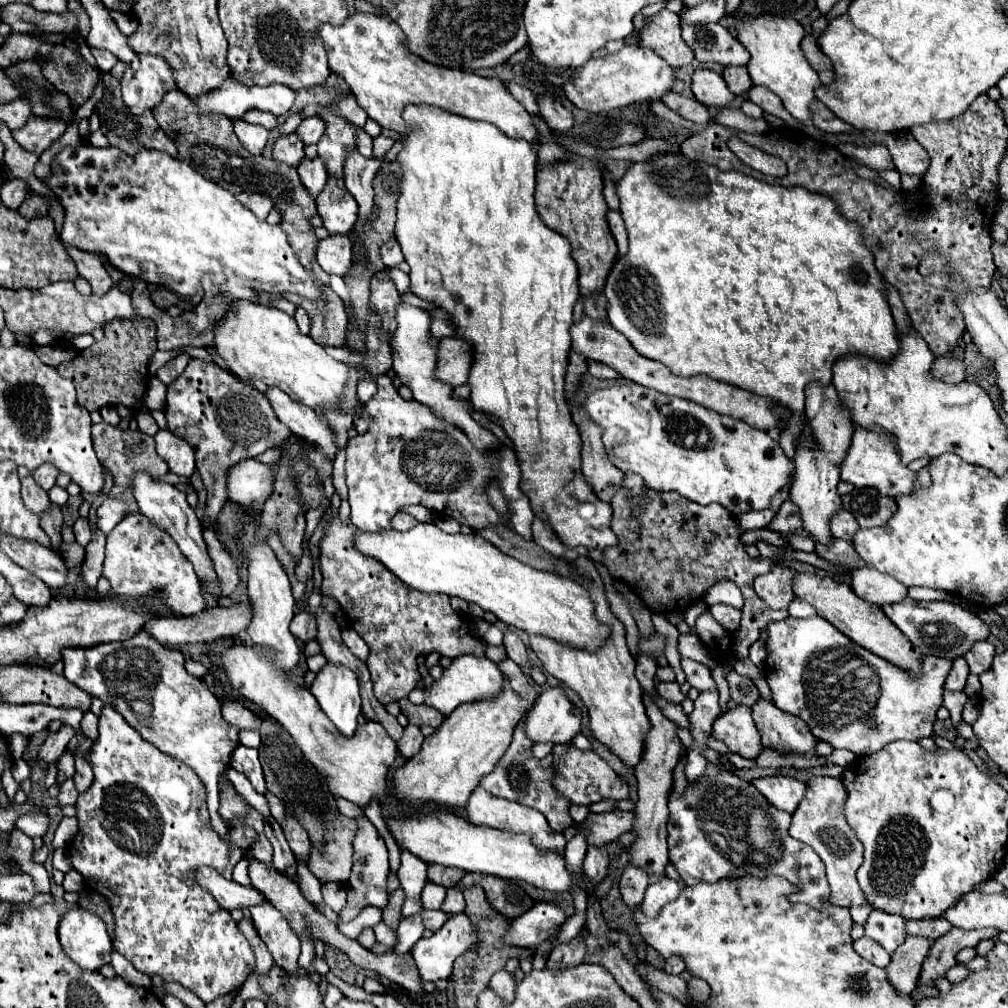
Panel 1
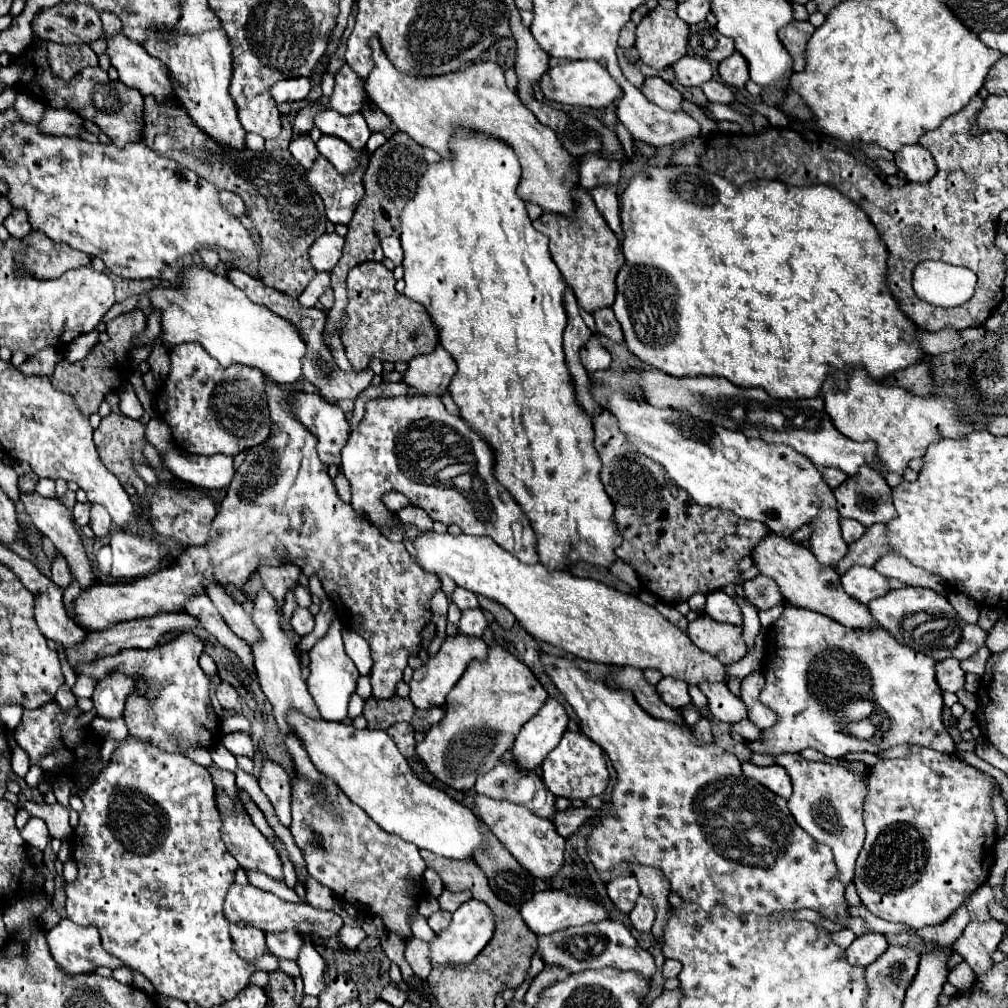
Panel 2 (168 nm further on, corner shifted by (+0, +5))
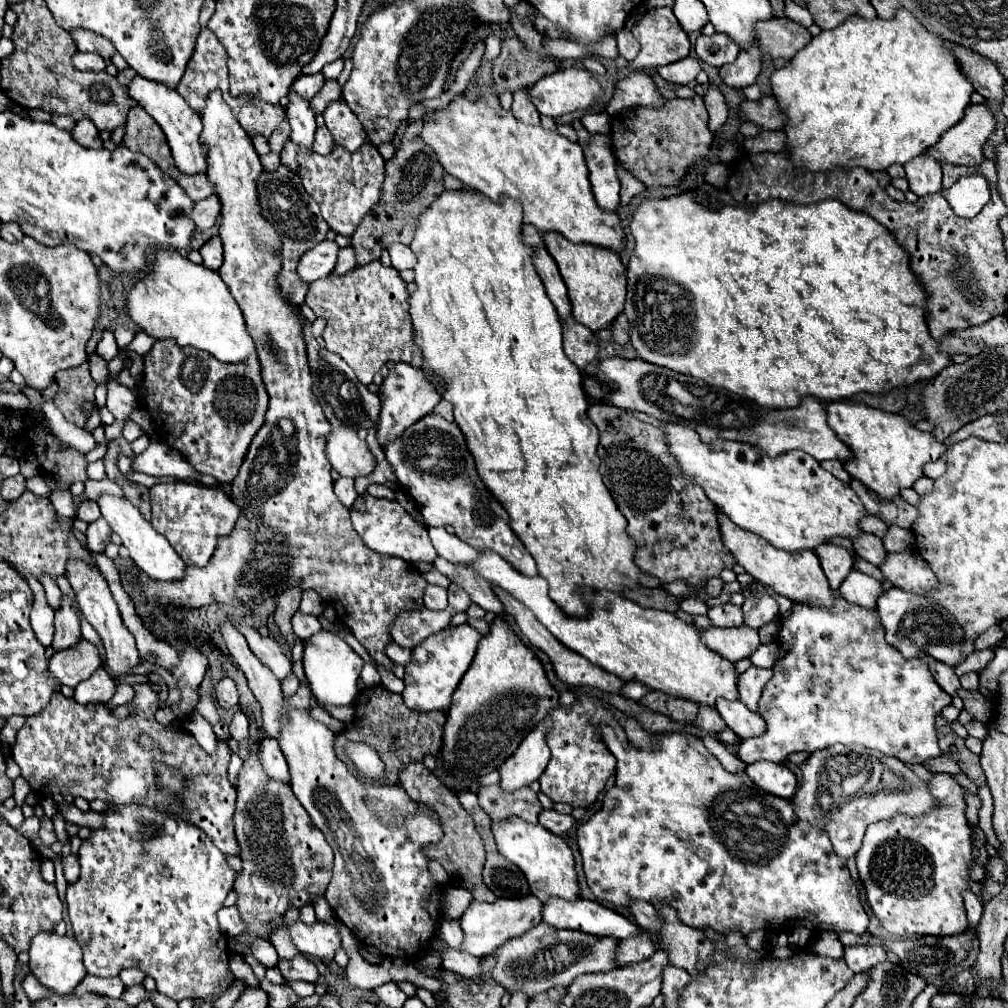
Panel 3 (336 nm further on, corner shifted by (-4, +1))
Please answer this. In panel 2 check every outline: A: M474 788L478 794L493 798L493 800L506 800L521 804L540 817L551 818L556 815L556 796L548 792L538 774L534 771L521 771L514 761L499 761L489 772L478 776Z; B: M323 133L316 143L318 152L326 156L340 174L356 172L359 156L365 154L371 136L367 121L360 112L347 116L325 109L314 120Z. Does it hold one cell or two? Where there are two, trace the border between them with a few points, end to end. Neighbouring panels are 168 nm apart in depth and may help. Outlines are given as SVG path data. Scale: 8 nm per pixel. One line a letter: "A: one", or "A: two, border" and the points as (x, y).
A: one
B: two, border (323, 134), (335, 135), (351, 147), (357, 150), (364, 150)

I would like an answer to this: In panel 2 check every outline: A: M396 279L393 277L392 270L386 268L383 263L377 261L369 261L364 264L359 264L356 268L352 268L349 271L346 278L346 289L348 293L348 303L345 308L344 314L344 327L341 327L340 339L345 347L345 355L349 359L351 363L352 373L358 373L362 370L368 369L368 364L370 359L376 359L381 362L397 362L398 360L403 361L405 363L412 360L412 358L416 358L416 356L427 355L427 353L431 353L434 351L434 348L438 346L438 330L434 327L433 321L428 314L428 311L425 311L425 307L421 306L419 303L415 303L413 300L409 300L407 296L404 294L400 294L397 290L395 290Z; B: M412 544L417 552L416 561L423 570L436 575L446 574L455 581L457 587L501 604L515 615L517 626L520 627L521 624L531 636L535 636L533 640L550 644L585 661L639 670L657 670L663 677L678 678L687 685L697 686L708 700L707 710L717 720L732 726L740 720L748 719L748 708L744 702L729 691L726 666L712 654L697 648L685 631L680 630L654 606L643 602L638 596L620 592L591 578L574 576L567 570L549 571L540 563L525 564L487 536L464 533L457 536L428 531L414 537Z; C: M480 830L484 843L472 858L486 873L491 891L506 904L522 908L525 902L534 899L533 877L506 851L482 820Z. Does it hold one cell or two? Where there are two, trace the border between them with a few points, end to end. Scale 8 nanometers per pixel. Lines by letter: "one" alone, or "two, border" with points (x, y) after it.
A: one
B: two, border (725, 683), (723, 681), (705, 681), (698, 687)
C: one

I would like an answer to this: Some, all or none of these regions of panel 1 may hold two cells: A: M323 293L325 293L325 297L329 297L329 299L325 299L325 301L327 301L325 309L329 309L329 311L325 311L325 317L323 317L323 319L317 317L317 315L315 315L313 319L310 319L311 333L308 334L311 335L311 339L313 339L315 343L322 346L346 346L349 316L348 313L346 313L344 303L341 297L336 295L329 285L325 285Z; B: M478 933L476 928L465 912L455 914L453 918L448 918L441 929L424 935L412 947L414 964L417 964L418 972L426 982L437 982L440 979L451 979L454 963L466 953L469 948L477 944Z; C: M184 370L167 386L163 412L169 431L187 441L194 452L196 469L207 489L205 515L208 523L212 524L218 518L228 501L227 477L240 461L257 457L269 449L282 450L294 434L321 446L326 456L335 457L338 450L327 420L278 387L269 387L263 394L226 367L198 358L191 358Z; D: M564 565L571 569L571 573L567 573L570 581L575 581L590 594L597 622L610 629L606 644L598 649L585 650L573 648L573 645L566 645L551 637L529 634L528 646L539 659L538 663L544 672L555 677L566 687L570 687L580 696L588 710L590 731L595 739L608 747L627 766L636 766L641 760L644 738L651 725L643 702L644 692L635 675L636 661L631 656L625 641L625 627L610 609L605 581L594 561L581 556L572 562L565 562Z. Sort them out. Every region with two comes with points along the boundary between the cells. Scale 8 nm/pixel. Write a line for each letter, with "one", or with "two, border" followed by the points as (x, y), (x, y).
A: one
B: one
C: two, border (264, 394), (276, 416), (294, 433)
D: one

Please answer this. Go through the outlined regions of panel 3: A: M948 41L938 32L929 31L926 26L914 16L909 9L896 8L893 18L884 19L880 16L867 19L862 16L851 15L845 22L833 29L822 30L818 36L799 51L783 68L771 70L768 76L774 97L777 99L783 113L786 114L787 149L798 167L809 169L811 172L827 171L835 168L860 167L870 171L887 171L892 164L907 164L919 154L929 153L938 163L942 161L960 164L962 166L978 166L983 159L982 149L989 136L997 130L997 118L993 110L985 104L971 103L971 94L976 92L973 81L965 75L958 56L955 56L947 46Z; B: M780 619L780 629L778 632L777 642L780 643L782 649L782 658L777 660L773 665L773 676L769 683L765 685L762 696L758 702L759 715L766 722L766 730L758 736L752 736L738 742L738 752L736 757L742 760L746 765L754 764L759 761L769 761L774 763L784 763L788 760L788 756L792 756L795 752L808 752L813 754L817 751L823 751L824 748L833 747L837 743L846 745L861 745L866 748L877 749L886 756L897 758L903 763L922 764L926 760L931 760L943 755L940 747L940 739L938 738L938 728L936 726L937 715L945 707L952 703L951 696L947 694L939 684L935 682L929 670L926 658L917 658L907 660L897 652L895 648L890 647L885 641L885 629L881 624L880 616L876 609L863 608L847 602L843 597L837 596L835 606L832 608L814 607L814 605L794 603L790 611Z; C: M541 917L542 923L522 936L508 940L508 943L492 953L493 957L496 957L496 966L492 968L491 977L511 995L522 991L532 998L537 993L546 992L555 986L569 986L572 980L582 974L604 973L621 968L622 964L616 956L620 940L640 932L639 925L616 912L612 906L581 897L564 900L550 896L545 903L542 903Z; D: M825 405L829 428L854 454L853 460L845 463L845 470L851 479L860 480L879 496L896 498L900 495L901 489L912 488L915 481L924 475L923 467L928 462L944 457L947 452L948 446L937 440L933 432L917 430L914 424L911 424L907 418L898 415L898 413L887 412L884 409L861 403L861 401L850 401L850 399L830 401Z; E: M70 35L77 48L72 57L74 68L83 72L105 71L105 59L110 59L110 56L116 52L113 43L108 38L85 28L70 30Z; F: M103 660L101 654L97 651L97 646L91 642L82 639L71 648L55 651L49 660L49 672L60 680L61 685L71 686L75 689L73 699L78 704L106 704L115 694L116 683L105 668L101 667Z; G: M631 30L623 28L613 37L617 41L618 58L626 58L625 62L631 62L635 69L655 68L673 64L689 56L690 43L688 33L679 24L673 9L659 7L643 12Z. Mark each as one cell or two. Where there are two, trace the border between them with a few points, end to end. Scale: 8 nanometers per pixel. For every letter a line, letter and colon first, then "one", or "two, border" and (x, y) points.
A: two, border (972, 103), (965, 109), (964, 114), (957, 123), (946, 130), (926, 152)
B: one
C: two, border (542, 923), (547, 923), (555, 930), (578, 930), (595, 935), (608, 935), (619, 941)
D: one
E: two, border (77, 51), (93, 52), (104, 59)
F: two, border (100, 667), (87, 677), (74, 688)
G: two, border (632, 29), (632, 36), (638, 42), (640, 49), (630, 61)

